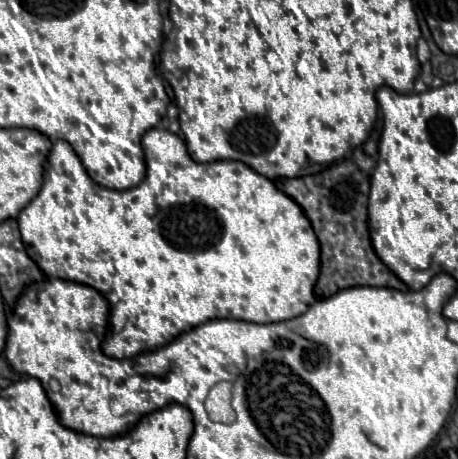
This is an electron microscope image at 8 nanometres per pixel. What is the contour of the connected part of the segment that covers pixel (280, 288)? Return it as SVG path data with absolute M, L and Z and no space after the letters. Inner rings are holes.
M157 128L149 130L143 136L141 144L143 144L145 160L147 160L147 176L145 176L145 180L132 189L109 190L109 188L101 188L99 184L95 184L87 176L81 160L73 152L69 142L57 140L53 144L49 156L47 156L49 168L47 168L47 174L43 178L43 186L41 186L39 194L17 216L19 232L21 232L21 238L23 238L25 250L29 254L29 258L35 260L35 264L41 268L41 272L45 276L87 284L87 286L95 288L97 292L101 292L103 298L109 302L109 308L111 308L109 310L111 332L105 336L105 340L101 344L101 350L107 356L111 356L111 358L131 358L135 354L141 354L141 352L165 346L175 336L179 336L179 332L187 332L187 326L193 328L193 326L199 326L199 324L203 324L207 320L235 318L235 320L267 324L267 322L291 320L291 318L297 318L297 316L305 314L316 301L314 286L320 273L321 251L319 241L315 238L315 232L311 228L311 222L307 220L303 210L297 206L297 202L291 200L289 196L285 196L283 192L279 192L273 186L271 180L267 180L265 176L257 174L255 170L251 170L243 162L219 160L219 162L201 164L201 162L191 160L191 156L187 154L185 142L177 134L171 134L167 130L157 130Z

